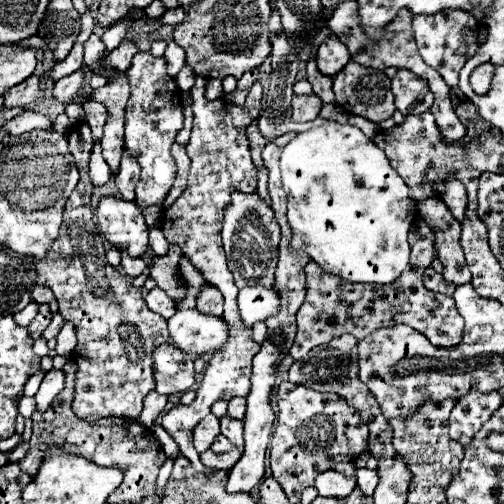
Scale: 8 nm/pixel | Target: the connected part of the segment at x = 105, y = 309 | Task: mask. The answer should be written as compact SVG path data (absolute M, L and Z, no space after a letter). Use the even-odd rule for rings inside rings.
M86 122L72 128L72 132L68 134L68 146L80 170L80 182L76 184L64 208L60 238L50 246L44 258L34 260L38 276L36 282L48 286L56 294L60 314L64 316L64 320L72 322L76 330L78 342L72 354L78 366L76 396L72 402L74 414L80 420L88 422L100 420L104 416L138 418L142 412L144 396L154 390L152 350L154 346L168 342L170 334L166 328L166 320L146 306L140 288L134 288L130 278L122 276L106 260L104 240L100 238L100 232L92 222L90 196L94 186L88 176L88 160L94 140ZM78 242L92 242L90 246L96 248L94 252L78 252L74 248Z

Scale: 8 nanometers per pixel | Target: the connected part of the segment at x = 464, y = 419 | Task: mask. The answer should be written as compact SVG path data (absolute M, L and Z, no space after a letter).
M468 392L462 396L450 414L450 436L462 446L472 442L478 428L500 408L502 396L498 392Z

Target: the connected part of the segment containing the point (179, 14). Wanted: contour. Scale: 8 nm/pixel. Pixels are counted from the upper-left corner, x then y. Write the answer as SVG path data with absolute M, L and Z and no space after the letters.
M174 8L174 10L166 10L164 12L164 16L162 18L158 18L162 24L172 24L172 26L176 26L176 24L180 24L182 20L184 20L184 10L182 8Z

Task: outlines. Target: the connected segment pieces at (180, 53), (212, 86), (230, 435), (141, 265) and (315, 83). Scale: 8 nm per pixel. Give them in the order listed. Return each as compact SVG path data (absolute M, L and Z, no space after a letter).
M170 42L168 48L166 48L166 54L164 54L164 60L166 60L166 66L168 66L168 76L176 78L176 74L184 66L184 50L178 44Z
M210 78L206 82L205 97L208 100L216 100L216 98L222 98L224 92L222 92L222 80L220 78Z
M228 416L220 418L220 430L222 434L234 444L234 446L242 446L244 438L242 438L242 422L240 420L232 420Z
M120 252L120 258L122 258L120 266L130 278L136 278L146 270L146 262L142 258L132 258L132 256L128 256L128 252Z
M308 60L306 64L306 78L310 80L314 94L318 94L322 98L322 102L326 104L334 104L334 92L332 92L332 78L330 76L322 76L316 68L316 60Z

